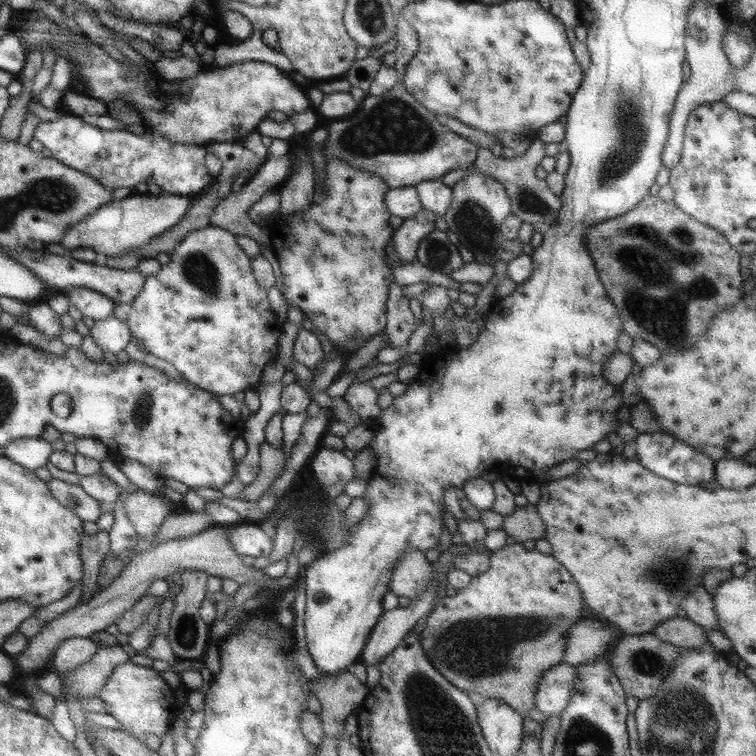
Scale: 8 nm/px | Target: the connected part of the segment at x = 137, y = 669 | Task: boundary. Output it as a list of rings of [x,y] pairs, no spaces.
[[[131,661],[118,664],[97,696],[106,704],[106,712],[122,724],[120,731],[138,740],[146,740],[150,736],[162,740],[166,733],[173,730],[173,724],[180,715],[175,690],[162,679],[161,674],[152,667],[138,666]]]

